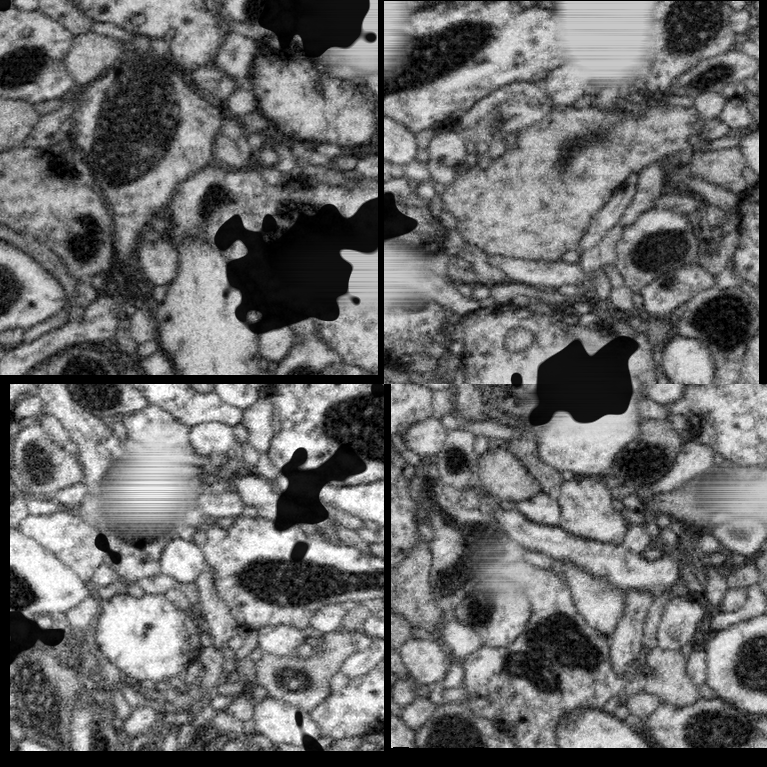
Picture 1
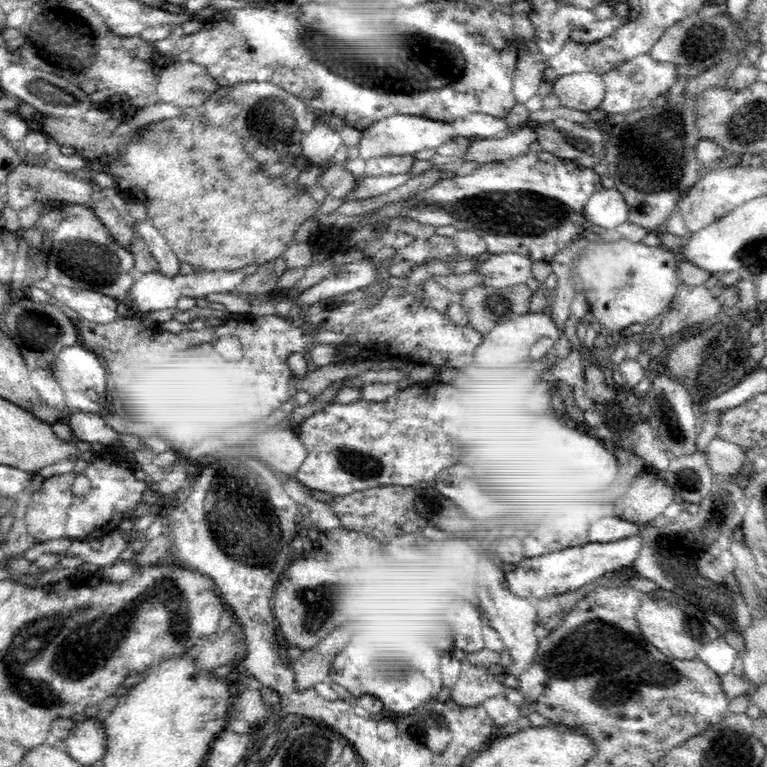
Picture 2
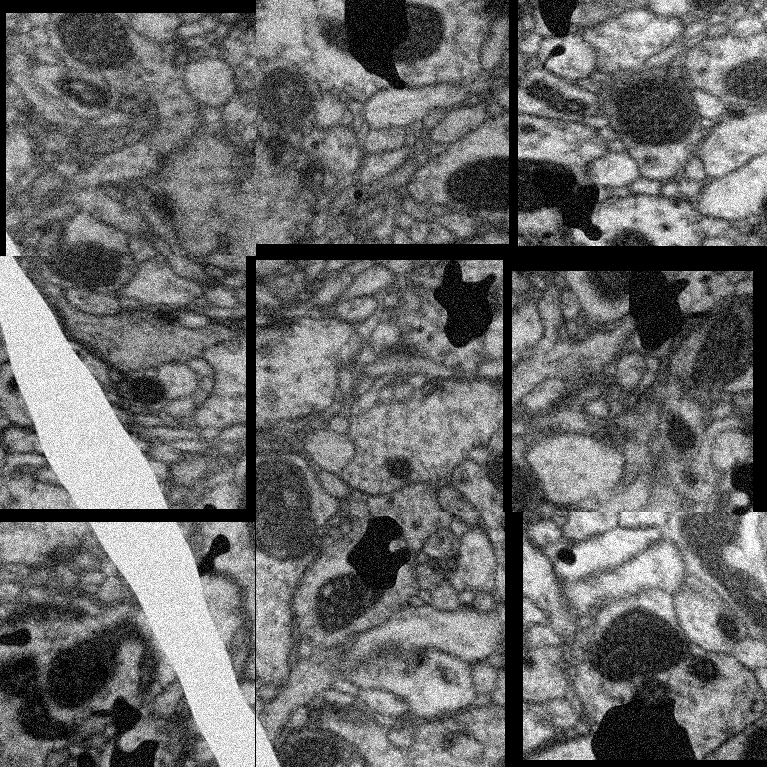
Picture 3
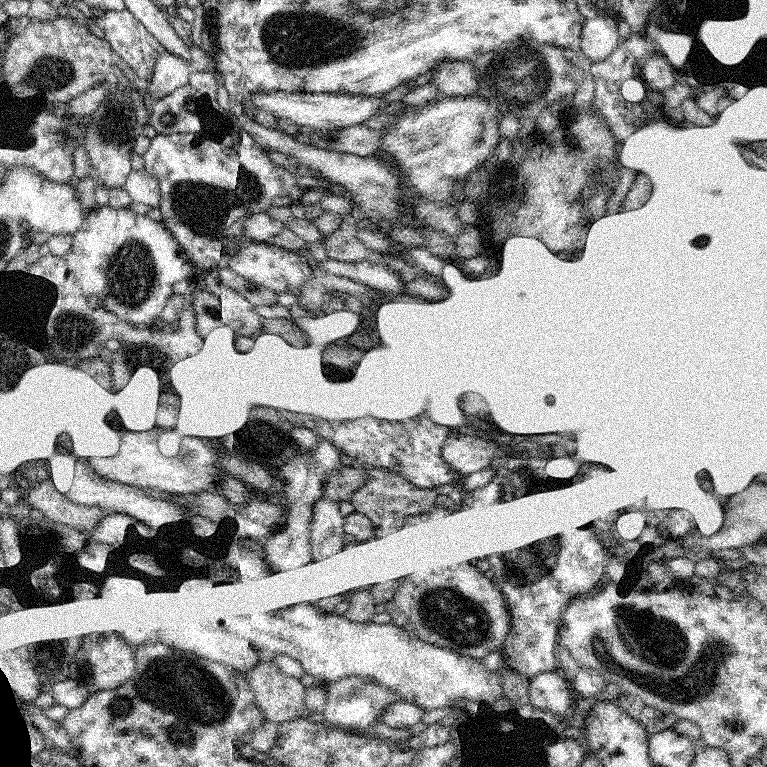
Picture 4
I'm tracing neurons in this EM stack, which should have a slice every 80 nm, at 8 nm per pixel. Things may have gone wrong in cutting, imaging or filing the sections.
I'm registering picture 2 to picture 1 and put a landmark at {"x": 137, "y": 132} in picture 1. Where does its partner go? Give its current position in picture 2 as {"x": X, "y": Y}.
{"x": 242, "y": 519}

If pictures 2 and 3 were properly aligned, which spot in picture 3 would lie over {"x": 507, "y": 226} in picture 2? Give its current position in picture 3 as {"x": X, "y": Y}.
{"x": 488, "y": 200}

